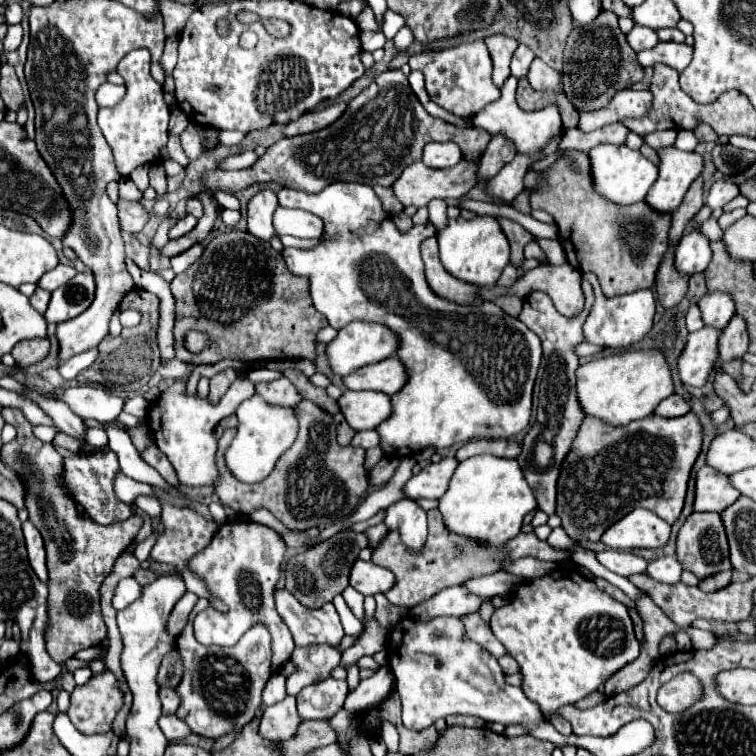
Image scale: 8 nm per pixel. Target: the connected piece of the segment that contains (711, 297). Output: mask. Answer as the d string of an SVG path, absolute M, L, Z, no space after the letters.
M707 293L699 301L699 309L703 323L707 327L717 327L717 329L725 329L731 317L735 315L735 303L725 293Z

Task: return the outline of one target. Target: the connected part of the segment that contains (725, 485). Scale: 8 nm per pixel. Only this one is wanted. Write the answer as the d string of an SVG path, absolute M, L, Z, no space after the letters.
M701 467L695 479L695 501L693 511L725 511L739 499L739 491L729 485L727 475L711 469Z

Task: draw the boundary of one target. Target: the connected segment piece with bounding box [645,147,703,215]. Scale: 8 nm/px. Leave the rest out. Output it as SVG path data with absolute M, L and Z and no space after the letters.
M675 147L659 149L659 177L649 189L645 203L653 211L671 215L683 201L689 185L703 171L703 157L697 153L685 153Z

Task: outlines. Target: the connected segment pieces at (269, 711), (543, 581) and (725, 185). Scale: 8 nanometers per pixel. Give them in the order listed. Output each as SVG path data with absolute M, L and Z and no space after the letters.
M287 695L283 701L271 705L265 709L261 719L261 735L269 741L289 739L295 735L297 725L301 723L301 717L295 709L295 697Z
M557 569L551 575L521 583L521 587L509 597L509 603L493 613L489 625L495 637L505 645L507 653L517 659L523 675L525 695L539 703L541 711L553 719L555 727L563 727L565 721L557 715L559 707L575 703L597 691L597 687L603 685L615 671L639 655L639 641L633 633L627 607L609 597L591 579L583 577L575 569Z
M717 181L717 183L713 183L705 205L709 209L719 209L719 207L729 203L737 195L739 195L739 187L735 183L731 183L731 181Z

